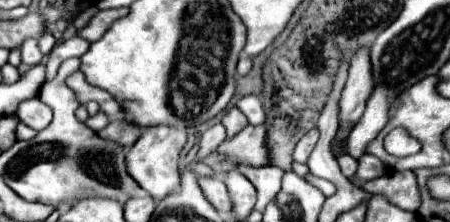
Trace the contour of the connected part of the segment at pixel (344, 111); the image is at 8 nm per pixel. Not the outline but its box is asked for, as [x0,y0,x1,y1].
[331,48,373,158]

